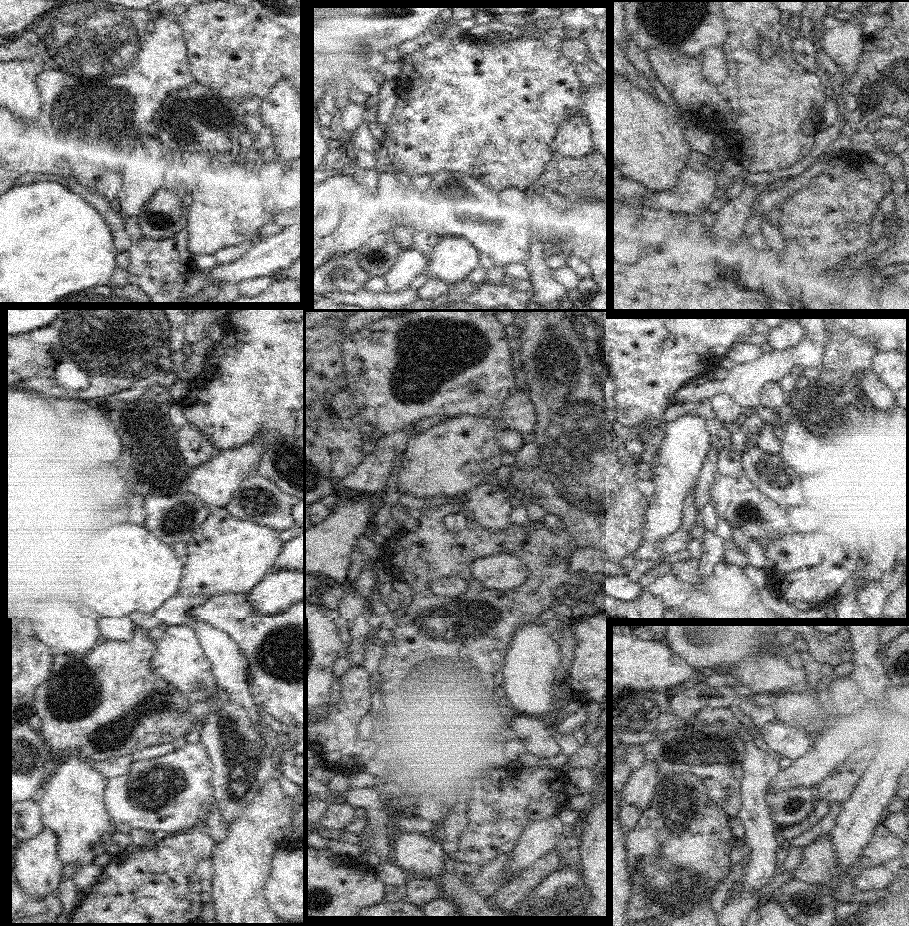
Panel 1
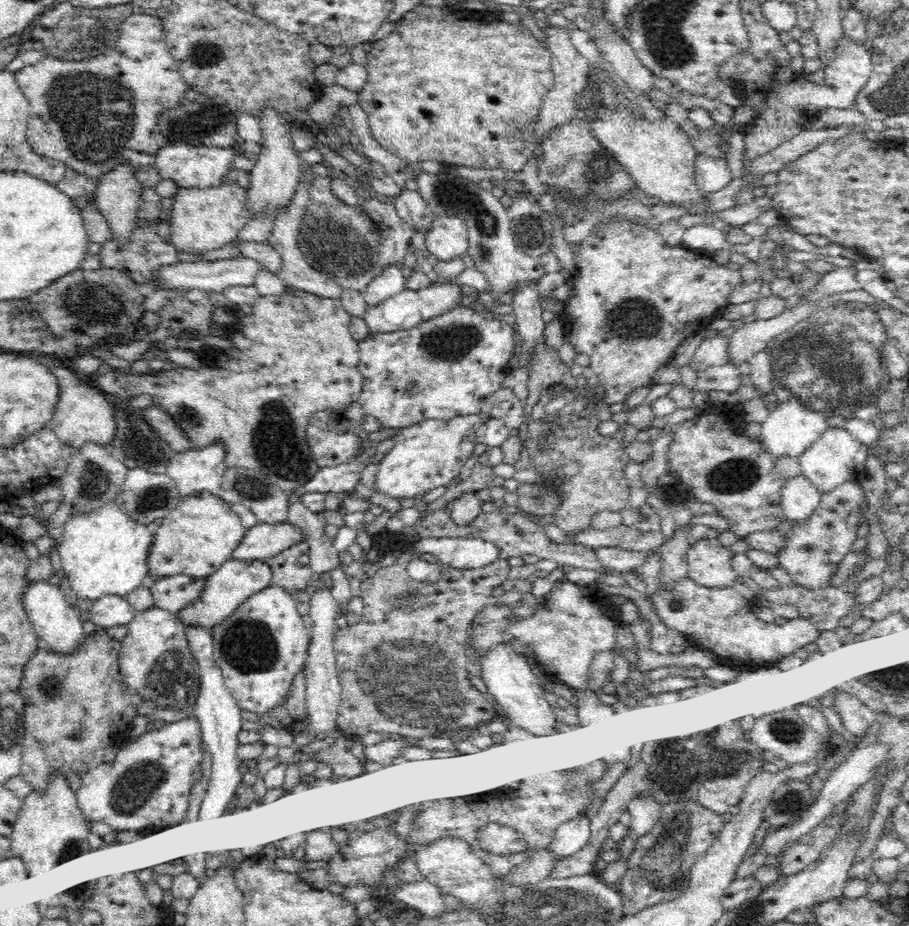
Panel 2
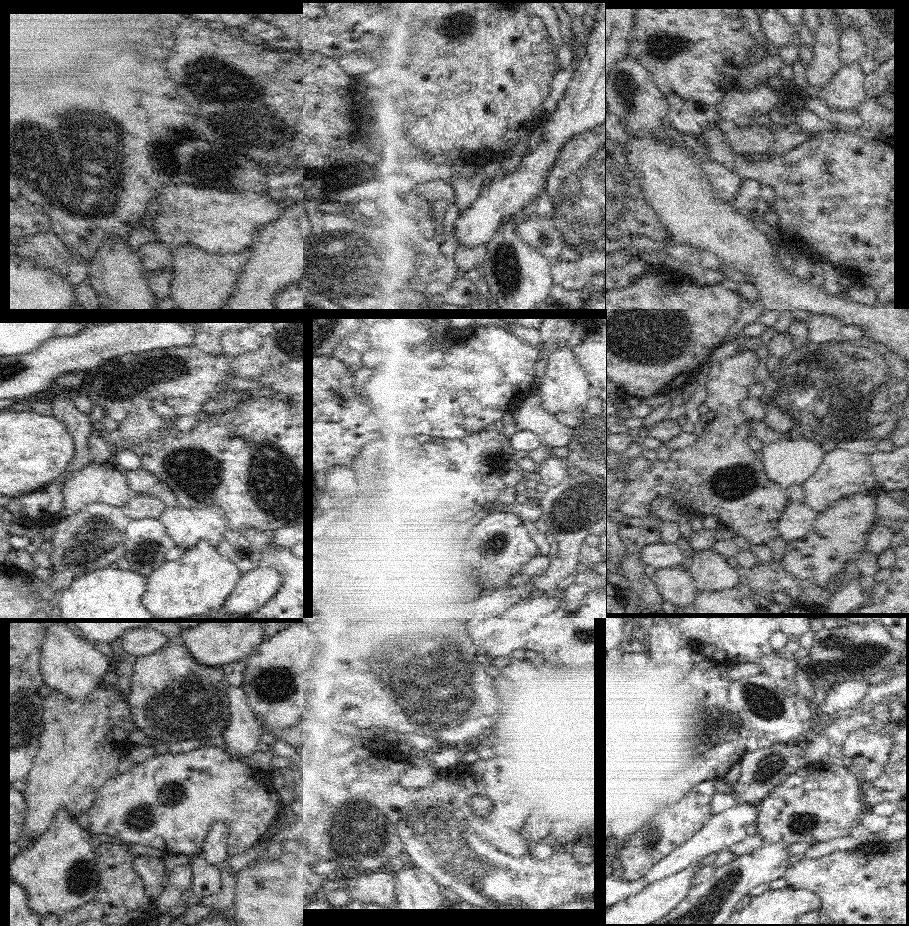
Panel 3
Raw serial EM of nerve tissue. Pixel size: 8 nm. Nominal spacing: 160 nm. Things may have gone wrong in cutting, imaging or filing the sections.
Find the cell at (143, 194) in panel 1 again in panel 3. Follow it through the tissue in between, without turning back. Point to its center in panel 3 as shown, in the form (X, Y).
(119, 278)

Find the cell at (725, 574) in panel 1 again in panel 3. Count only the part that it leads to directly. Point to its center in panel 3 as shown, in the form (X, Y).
(709, 567)

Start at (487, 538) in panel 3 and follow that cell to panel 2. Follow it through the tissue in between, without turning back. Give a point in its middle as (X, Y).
(466, 508)

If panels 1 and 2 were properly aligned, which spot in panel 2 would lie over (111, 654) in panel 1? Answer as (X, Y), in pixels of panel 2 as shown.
(90, 633)

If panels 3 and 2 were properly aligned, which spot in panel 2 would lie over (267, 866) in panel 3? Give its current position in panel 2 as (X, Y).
(258, 870)

